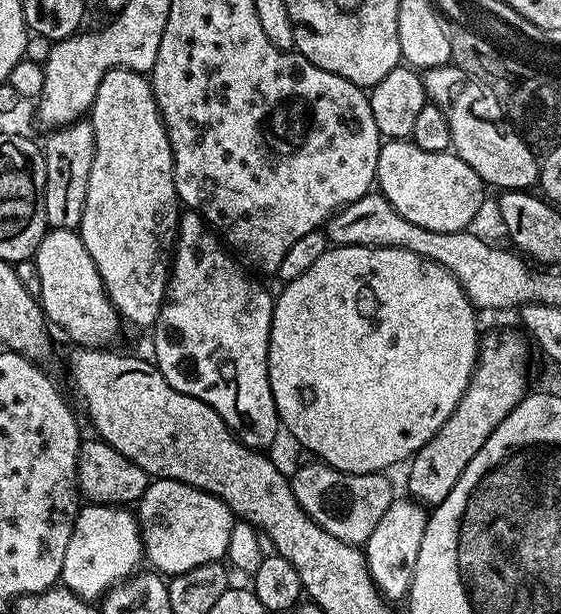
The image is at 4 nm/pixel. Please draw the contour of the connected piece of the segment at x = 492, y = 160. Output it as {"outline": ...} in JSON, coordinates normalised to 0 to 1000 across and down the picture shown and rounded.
{"outline":[[[806,104],[770,109],[750,121],[765,169],[793,181],[807,248],[827,259],[827,265],[834,265],[848,285],[856,285],[861,298],[873,305],[882,301],[888,311],[938,311],[957,303],[963,295],[963,262],[938,228],[914,208],[888,210],[884,199],[845,184],[834,160],[816,158],[809,164],[809,137],[825,125],[822,114]]]}

